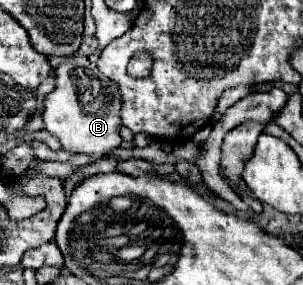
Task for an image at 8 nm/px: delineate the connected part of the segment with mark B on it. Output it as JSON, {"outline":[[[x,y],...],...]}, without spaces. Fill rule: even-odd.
{"outline":[[[74,55],[62,59],[54,69],[56,89],[48,93],[44,103],[44,127],[54,135],[62,149],[70,155],[86,155],[90,159],[108,159],[122,145],[120,137],[120,91],[96,67],[96,55]]]}

